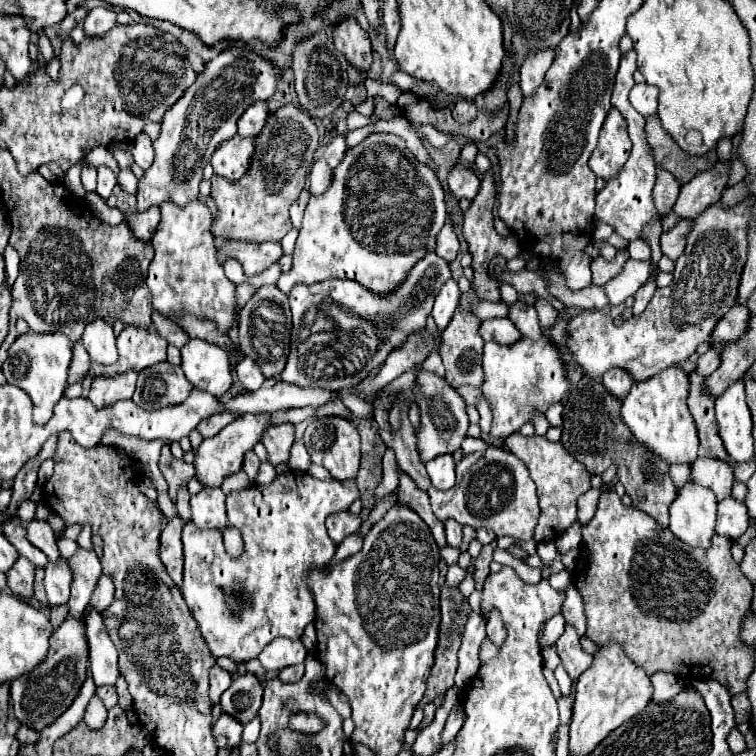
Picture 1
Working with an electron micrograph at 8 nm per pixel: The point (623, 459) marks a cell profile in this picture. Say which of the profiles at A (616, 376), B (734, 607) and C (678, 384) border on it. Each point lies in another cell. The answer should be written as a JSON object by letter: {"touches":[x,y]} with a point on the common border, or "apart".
{"A":{"touches":[608,391]},"B":{"touches":[649,516]},"C":{"touches":[636,438]}}

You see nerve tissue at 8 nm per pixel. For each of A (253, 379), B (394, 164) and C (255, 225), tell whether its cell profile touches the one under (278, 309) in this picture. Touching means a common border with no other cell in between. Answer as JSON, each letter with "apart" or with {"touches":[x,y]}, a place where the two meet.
{"A":{"touches":[257,365]},"B":{"touches":[281,290]},"C":"apart"}

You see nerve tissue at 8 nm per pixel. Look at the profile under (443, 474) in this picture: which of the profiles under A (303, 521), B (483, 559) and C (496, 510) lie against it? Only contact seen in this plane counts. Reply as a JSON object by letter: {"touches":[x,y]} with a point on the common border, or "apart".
{"A":"apart","B":"apart","C":{"touches":[452,486]}}

